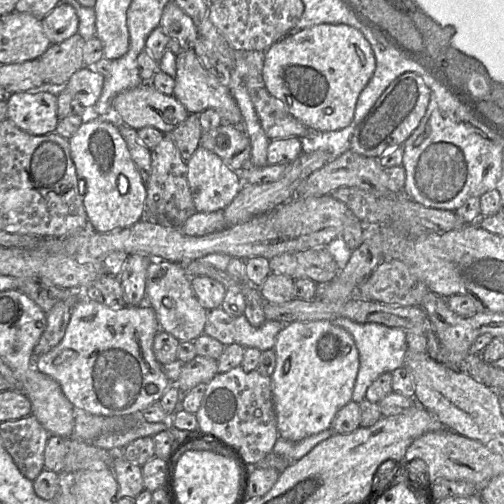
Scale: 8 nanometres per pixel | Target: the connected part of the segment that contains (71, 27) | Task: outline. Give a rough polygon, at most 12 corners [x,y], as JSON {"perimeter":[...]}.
{"perimeter":[[59,3],[42,19],[51,44],[78,33],[78,16]]}

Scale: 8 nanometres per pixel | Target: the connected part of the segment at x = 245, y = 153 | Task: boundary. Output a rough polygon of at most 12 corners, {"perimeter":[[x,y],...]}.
{"perimeter":[[220,124],[202,132],[200,147],[230,169],[251,161],[240,126]]}

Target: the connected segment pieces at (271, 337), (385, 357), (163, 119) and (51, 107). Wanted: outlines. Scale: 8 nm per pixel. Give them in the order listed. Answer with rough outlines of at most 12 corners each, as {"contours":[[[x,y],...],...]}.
{"contours":[[[242,314],[234,318],[234,343],[262,352],[273,349],[286,325],[266,320],[253,327]],[[347,318],[351,334],[359,353],[352,400],[361,403],[382,374],[405,365],[403,329]],[[150,82],[117,94],[111,112],[130,128],[170,134],[189,115]],[[57,90],[12,93],[7,118],[31,135],[55,132]]]}

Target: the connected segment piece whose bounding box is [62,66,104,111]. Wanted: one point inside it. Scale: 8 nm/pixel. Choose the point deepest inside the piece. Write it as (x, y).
(85, 85)

